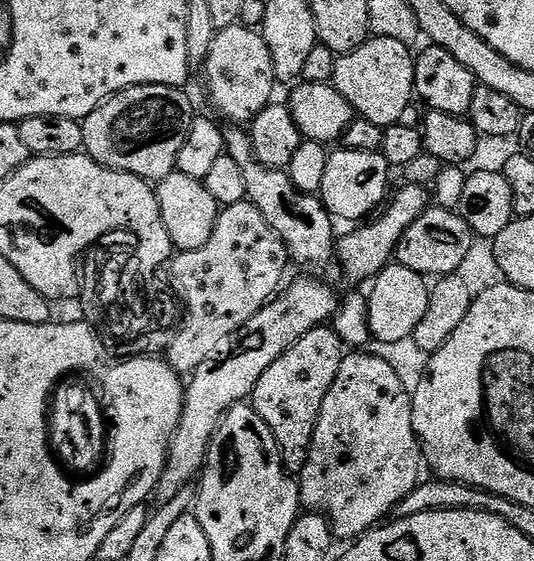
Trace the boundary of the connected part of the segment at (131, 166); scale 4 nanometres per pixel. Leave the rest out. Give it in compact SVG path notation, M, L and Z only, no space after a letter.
M143 84L112 96L84 121L83 151L110 170L134 174L149 182L165 180L176 171L178 154L192 129L192 100L184 88Z

